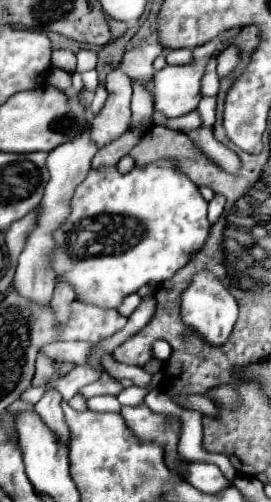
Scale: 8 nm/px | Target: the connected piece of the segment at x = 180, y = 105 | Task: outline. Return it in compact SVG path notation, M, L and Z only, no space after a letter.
M207 42L203 46L197 46L193 50L195 62L189 66L165 66L163 70L153 74L151 80L151 92L153 92L153 106L157 112L165 114L167 118L177 118L177 116L185 116L189 112L193 112L201 100L199 94L199 84L201 84L201 76L205 72L205 64L209 60L209 56L213 56L213 52L217 50L217 42Z

